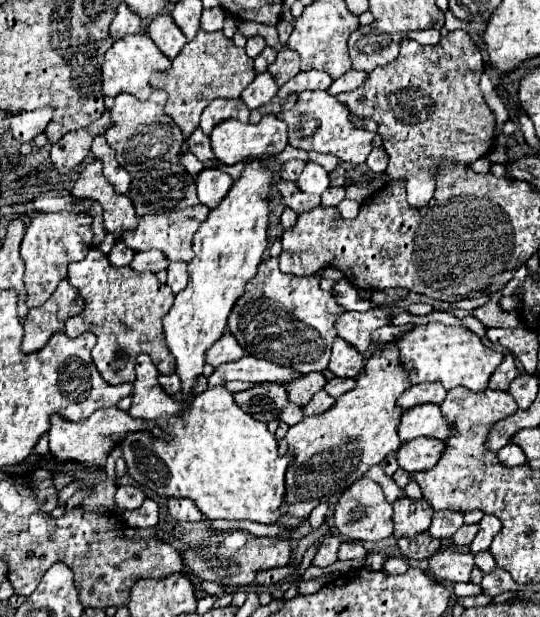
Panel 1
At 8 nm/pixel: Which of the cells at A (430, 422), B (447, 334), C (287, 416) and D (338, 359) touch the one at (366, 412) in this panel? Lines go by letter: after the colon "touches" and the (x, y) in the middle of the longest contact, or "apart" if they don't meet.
A: touches (397, 427)
B: touches (400, 363)
C: touches (298, 422)
D: touches (362, 368)

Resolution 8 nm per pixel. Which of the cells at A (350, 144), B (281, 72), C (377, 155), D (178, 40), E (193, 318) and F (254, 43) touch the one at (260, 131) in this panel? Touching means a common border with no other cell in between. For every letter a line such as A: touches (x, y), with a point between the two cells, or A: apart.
A: touches (286, 126)
B: apart
C: apart
D: apart
E: touches (254, 158)
F: apart

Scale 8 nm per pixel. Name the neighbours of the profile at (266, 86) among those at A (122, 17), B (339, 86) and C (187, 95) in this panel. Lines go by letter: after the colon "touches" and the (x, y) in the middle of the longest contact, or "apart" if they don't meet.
A: apart
B: apart
C: touches (248, 84)

